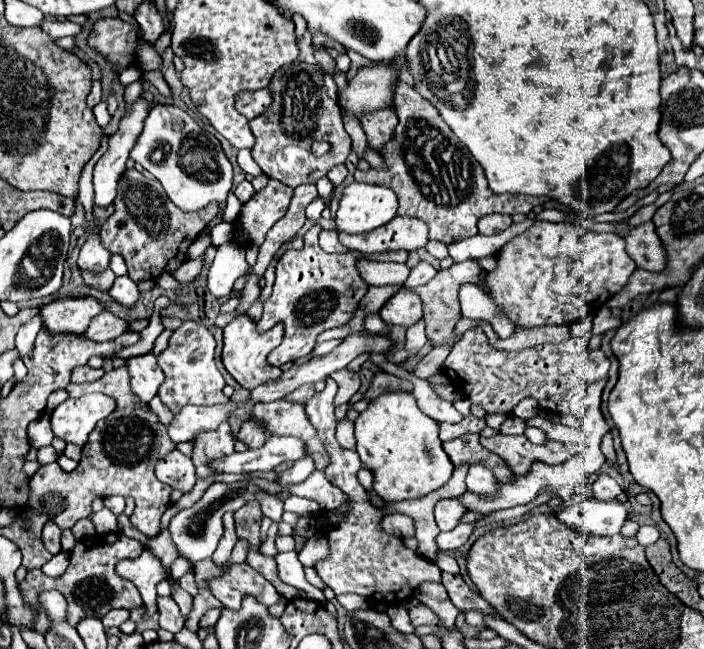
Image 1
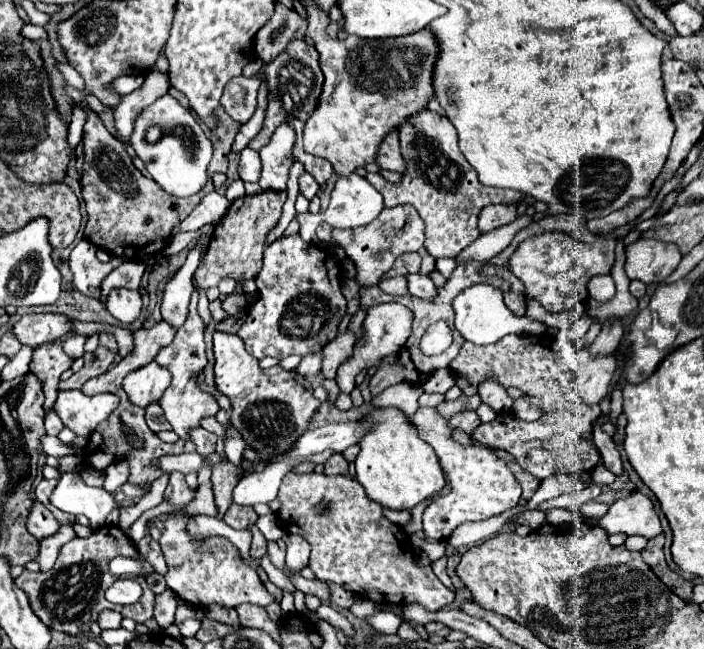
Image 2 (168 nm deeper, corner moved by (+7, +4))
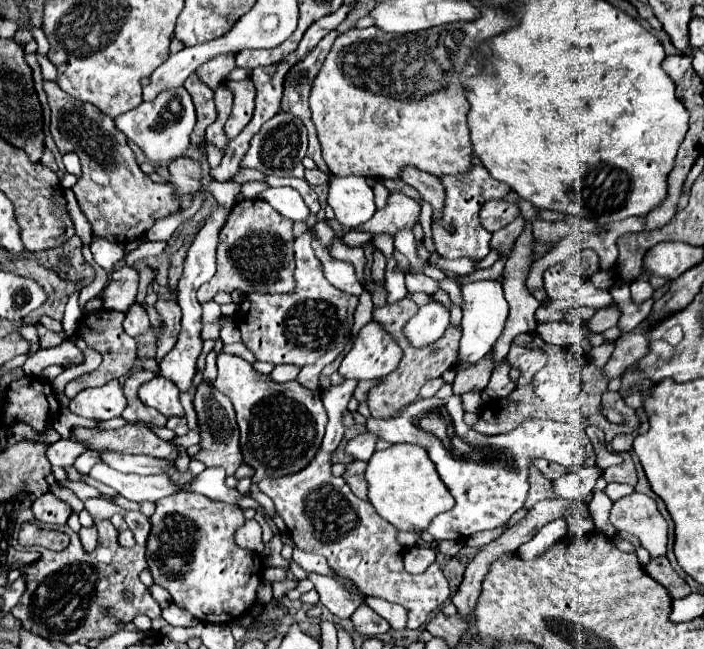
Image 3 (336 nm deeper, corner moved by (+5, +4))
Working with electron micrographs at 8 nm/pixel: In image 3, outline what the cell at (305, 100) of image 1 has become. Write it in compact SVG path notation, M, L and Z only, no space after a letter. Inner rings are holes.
M330 31L304 61L300 61L298 65L294 65L294 69L290 69L290 73L286 75L286 81L284 81L284 97L282 97L282 111L294 113L308 127L308 137L310 137L308 157L312 157L316 161L318 169L322 169L322 171L328 171L328 167L320 155L320 141L316 137L316 129L314 129L314 123L310 117L308 95L312 89L312 81L314 81L318 69L322 67L336 37L338 37L338 31Z

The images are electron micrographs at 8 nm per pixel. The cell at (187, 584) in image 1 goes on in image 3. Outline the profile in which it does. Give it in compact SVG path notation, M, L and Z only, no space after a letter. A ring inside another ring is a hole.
M174 493L172 497L156 501L156 511L150 517L152 529L146 541L148 569L154 577L154 583L170 593L172 603L190 611L198 621L230 623L242 617L256 603L256 591L262 581L264 563L258 553L242 549L234 541L234 533L244 525L244 521L246 519L242 515L242 509L236 505L216 503L204 495L194 497L192 493Z

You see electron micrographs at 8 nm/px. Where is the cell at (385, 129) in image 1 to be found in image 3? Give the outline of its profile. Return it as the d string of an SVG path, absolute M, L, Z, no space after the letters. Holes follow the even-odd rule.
M414 167L404 169L402 181L412 185L422 195L422 199L432 205L432 211L434 211L432 221L438 221L442 217L442 209L444 209L442 205L444 205L444 197L446 197L442 181L430 173L424 173L424 171L414 169Z

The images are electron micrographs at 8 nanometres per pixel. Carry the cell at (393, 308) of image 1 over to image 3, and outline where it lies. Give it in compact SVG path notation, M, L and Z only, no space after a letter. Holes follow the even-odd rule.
M370 321L356 335L352 349L342 359L338 373L344 379L382 379L398 367L402 351L394 345L394 339L378 325Z

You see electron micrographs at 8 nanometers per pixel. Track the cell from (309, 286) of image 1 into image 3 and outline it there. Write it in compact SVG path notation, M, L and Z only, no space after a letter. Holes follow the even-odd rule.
M308 231L294 243L298 261L298 269L294 273L298 283L296 291L290 295L246 295L240 303L236 325L242 333L244 345L256 355L258 361L272 365L296 365L300 367L296 381L306 389L320 389L322 369L338 357L350 339L358 297L346 295L326 281L322 263L314 255L310 241L312 237Z

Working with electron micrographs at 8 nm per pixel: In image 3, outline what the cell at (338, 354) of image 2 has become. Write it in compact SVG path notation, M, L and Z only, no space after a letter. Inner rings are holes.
M366 289L362 295L360 295L360 303L358 303L358 309L354 313L354 327L352 327L352 337L366 325L372 321L372 291Z

